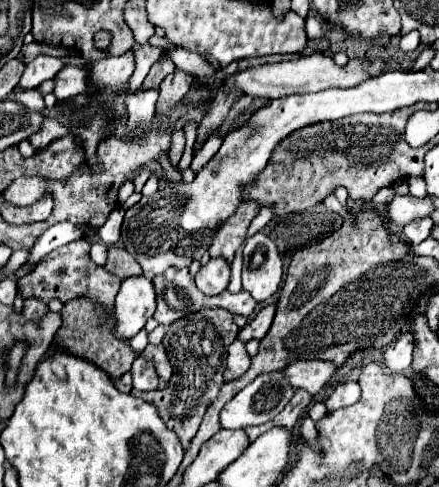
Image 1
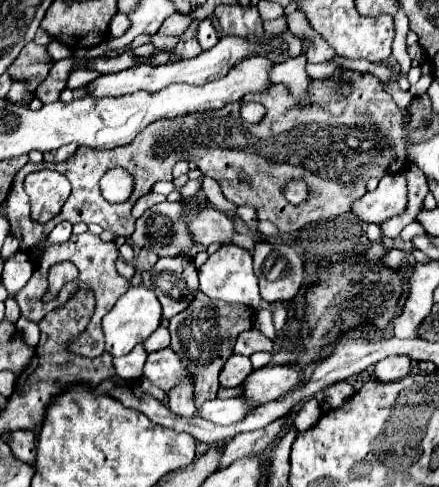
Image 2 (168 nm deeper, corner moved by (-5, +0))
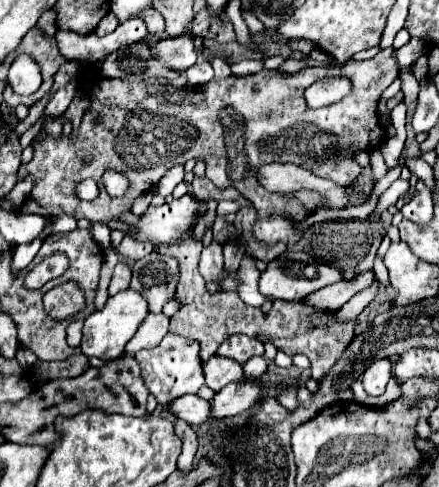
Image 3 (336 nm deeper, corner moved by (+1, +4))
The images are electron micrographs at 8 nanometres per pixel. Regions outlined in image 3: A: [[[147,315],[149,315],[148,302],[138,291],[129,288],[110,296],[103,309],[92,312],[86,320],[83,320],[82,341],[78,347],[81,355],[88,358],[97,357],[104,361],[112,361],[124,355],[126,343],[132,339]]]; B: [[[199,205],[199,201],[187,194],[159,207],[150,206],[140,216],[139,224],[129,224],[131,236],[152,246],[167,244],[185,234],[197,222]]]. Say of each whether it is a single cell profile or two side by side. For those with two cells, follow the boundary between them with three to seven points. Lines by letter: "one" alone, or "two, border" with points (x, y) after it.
A: one
B: one

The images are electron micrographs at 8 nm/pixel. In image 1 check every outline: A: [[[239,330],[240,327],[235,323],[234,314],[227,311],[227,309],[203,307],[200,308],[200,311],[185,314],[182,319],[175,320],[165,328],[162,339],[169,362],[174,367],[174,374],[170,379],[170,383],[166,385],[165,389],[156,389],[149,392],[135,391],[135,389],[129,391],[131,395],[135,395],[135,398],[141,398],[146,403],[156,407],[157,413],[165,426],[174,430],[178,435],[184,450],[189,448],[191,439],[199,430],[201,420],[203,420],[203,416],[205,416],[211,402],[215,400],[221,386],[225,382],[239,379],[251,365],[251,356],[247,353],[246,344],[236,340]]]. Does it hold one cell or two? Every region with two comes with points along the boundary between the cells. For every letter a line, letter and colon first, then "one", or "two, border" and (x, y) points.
A: two, border (236, 340), (227, 348), (225, 368), (222, 373), (222, 378), (225, 381)

